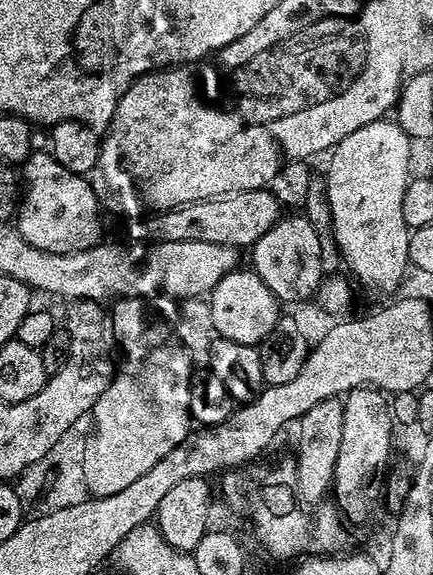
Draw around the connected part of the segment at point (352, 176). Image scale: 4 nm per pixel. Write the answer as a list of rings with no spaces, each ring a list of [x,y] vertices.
[[[384,117],[369,125],[361,125],[345,137],[330,152],[331,164],[325,175],[329,207],[332,210],[332,231],[342,255],[342,262],[359,278],[359,283],[375,295],[394,296],[403,274],[409,271],[409,237],[411,231],[405,225],[401,214],[401,201],[405,197],[405,185],[412,178],[411,147],[413,141],[398,125],[398,122]]]

